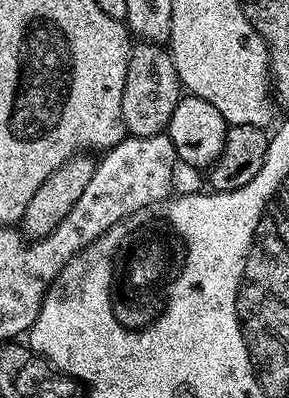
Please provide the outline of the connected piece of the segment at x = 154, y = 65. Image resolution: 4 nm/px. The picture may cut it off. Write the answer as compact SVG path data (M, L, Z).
M136 41L132 44L130 65L126 65L126 85L122 85L122 121L128 135L150 137L167 128L174 105L182 97L178 69L174 69L171 50L159 43Z

